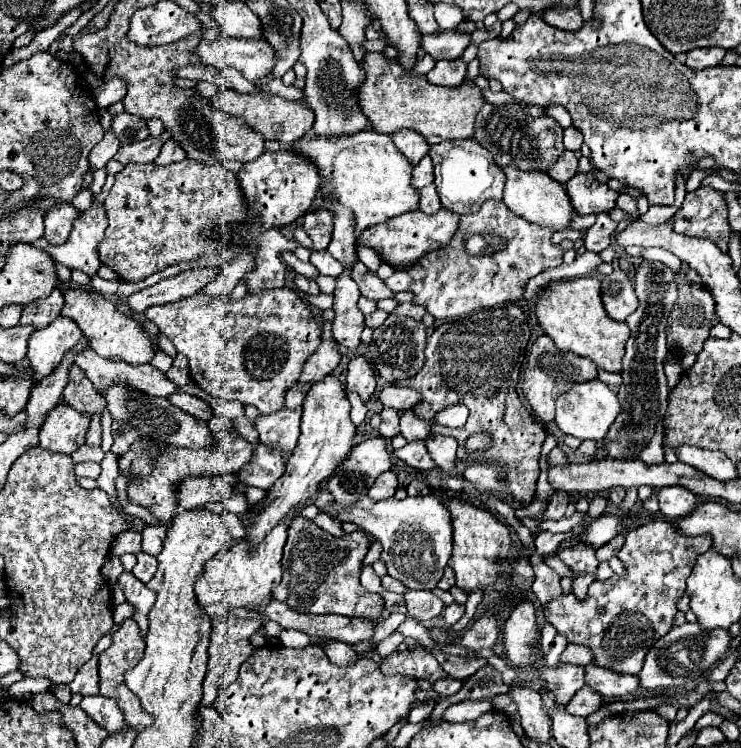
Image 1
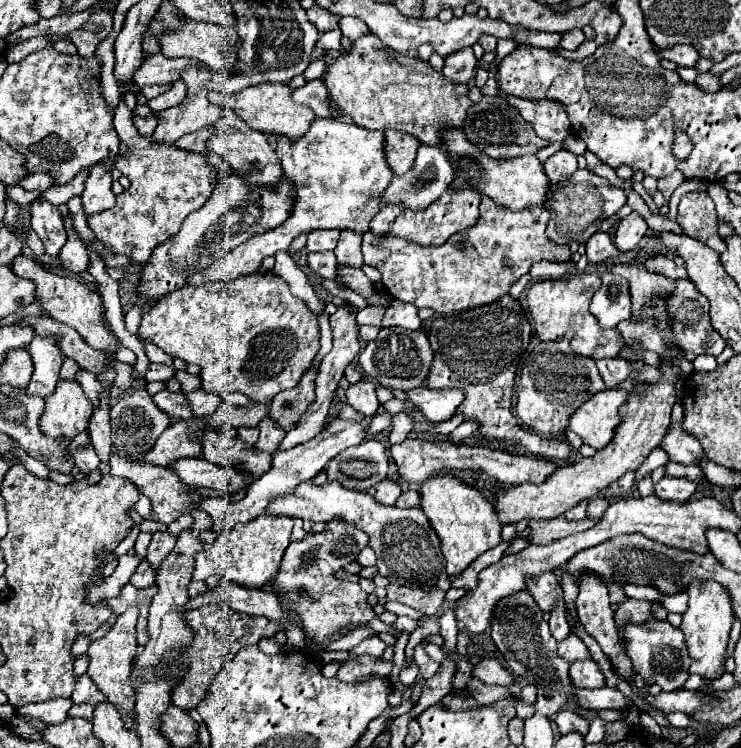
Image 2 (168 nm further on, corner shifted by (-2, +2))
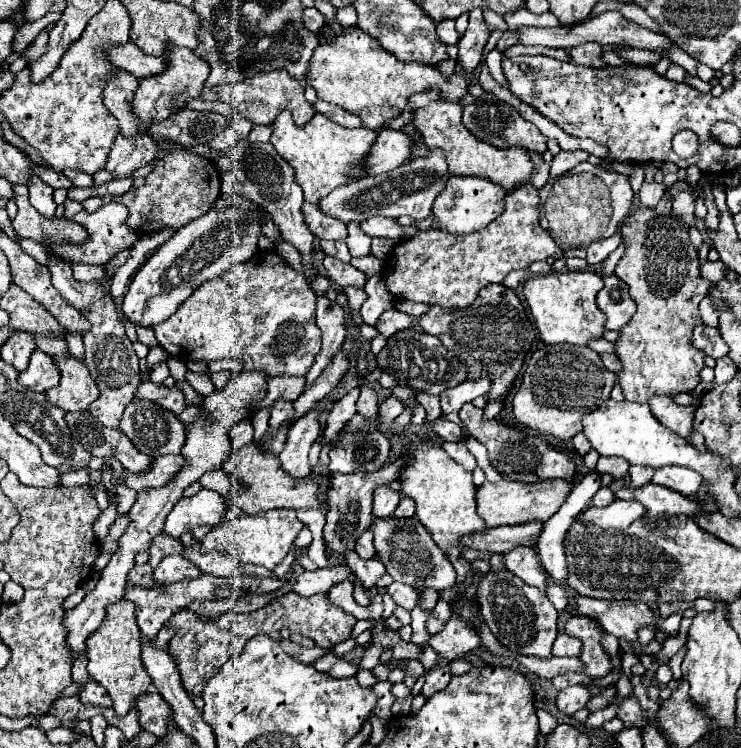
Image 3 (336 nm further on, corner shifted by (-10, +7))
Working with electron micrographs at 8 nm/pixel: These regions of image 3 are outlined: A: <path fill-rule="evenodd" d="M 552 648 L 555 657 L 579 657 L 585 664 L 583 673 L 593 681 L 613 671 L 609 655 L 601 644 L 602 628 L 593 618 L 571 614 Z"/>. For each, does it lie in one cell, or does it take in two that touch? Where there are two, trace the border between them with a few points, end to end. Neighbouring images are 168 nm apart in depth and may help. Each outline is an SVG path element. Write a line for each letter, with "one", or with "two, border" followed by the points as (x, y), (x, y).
A: two, border (563, 629), (580, 641), (579, 657)

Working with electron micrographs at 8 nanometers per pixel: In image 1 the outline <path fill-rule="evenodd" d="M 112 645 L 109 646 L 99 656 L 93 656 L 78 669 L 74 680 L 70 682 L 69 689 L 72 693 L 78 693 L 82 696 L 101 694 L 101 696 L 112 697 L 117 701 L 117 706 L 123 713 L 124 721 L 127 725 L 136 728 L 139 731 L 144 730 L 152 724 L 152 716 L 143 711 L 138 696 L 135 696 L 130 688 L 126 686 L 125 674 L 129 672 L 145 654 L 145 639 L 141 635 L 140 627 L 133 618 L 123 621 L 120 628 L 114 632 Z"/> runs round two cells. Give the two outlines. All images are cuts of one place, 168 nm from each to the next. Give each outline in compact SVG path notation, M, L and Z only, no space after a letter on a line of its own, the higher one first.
M133 618L124 620L120 628L114 632L111 644L112 645L104 650L104 652L99 654L99 694L101 694L101 696L115 698L117 706L123 713L124 721L127 722L127 725L142 731L152 724L152 716L143 711L138 696L135 696L125 683L126 672L134 668L145 654L145 639L144 636L141 635L140 627L136 623L136 620Z
M93 656L78 669L74 680L70 682L69 689L72 693L78 693L82 696L95 695L99 693L99 656Z

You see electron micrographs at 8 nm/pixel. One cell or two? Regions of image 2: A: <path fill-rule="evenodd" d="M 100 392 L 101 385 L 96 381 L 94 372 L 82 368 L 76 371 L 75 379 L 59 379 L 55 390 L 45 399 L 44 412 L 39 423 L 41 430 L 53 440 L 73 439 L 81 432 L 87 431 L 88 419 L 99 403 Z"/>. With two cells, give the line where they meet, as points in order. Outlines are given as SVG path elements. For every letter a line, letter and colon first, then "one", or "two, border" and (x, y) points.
A: two, border (75, 379), (84, 393), (94, 406)

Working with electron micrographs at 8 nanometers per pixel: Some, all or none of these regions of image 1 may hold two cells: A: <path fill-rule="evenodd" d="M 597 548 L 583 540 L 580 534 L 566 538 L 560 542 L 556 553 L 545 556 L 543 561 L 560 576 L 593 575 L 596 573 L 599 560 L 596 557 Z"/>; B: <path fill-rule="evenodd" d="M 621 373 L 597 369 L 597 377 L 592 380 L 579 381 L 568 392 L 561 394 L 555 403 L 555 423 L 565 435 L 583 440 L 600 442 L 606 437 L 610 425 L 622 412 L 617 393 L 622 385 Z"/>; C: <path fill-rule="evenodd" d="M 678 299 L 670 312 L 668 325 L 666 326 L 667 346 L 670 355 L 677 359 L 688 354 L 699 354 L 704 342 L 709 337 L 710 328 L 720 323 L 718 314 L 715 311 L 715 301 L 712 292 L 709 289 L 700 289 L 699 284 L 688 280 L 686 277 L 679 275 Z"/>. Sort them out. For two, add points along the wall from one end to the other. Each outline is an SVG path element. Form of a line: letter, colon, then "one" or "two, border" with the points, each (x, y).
A: two, border (554, 554), (565, 564), (574, 574)
B: two, border (596, 379), (603, 381), (616, 393)
C: one

